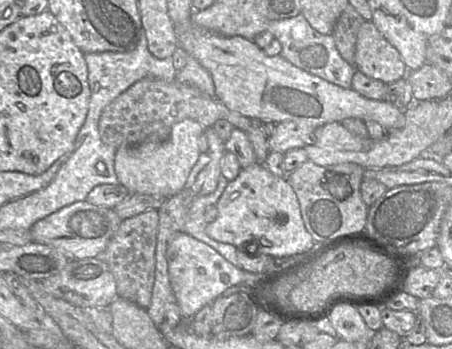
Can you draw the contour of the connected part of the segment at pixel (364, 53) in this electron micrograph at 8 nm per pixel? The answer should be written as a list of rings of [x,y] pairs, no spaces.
[[[364,21],[359,28],[354,65],[368,77],[385,84],[406,77],[408,72],[398,50],[379,32],[372,21]]]

